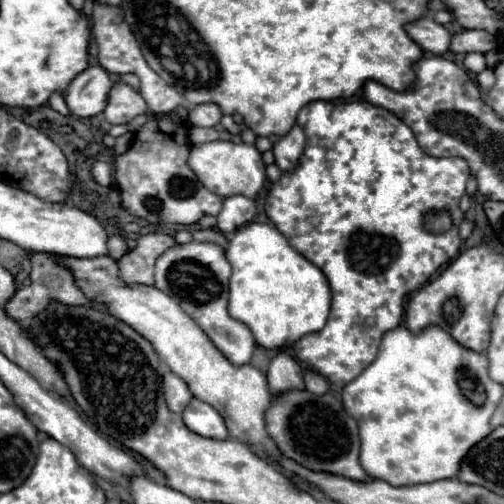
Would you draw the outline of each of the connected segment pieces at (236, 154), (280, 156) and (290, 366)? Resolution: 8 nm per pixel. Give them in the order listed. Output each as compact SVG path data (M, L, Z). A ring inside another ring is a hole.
M212 140L204 144L194 144L188 154L188 166L194 170L198 180L214 194L228 198L230 194L246 194L248 198L256 198L260 188L264 186L264 162L256 146L246 142L230 142L230 140Z
M294 124L294 126L290 128L290 132L284 134L284 136L272 146L276 164L280 166L280 170L288 172L288 170L292 170L292 168L298 164L298 158L300 158L302 152L304 152L304 144L306 144L304 132L302 132L302 128L300 128L298 124Z
M280 350L270 360L266 376L268 376L268 384L270 384L272 394L294 390L294 388L304 388L300 362L286 350Z

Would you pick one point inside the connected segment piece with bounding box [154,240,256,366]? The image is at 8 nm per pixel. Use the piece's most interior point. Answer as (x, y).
(195, 274)

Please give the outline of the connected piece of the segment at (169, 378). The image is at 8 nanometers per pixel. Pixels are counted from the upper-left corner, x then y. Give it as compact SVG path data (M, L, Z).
M166 372L164 374L164 398L166 398L168 408L180 414L188 406L192 392L180 376L176 376L174 372Z

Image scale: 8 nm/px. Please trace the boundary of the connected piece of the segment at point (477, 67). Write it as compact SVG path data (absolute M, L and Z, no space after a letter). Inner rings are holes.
M469 53L463 61L464 68L474 74L480 74L486 68L485 55L480 53Z

